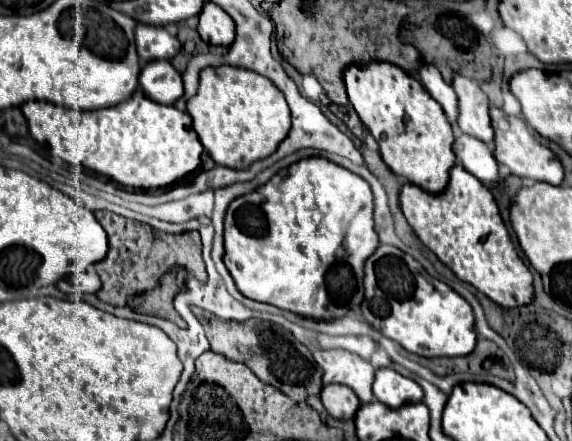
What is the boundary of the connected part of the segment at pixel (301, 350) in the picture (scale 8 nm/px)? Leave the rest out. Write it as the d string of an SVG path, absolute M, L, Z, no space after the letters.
M204 312L200 316L200 322L206 330L206 336L210 340L210 346L214 352L224 354L226 358L234 362L242 362L248 368L254 370L254 374L272 386L276 386L280 392L290 396L296 402L306 400L312 394L320 394L322 390L322 370L312 358L310 350L300 344L288 330L284 330L278 324L270 324L266 320L252 318L250 322L232 322L216 318L210 312Z

